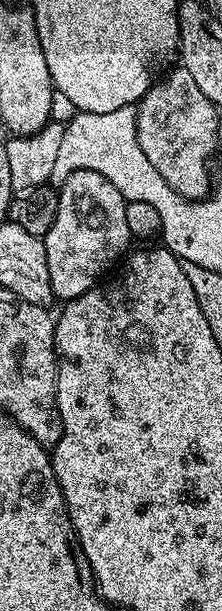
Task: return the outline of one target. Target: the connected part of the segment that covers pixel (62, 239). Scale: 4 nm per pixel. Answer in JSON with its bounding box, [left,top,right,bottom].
[43,170,131,300]

